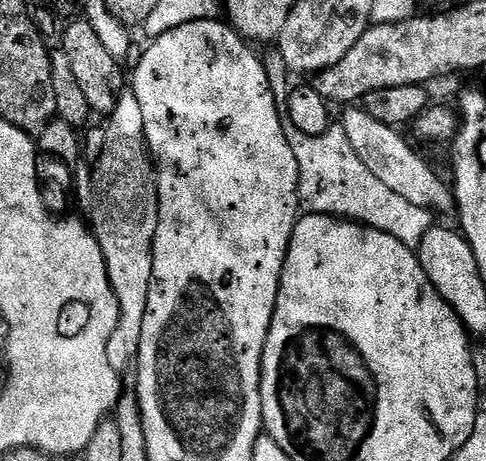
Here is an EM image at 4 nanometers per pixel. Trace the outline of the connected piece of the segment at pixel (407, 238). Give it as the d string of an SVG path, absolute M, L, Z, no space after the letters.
M281 116L280 122L283 134L294 151L294 159L298 159L300 203L305 210L343 217L370 229L386 231L407 245L419 246L422 235L426 235L434 224L432 210L414 207L414 203L406 203L402 195L394 195L394 191L390 191L378 175L371 173L366 163L362 163L362 159L354 153L343 126L332 125L320 135L306 135L288 116Z

